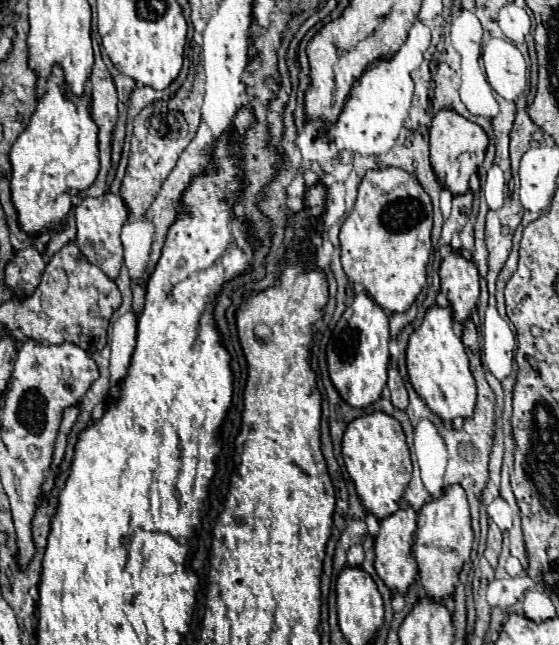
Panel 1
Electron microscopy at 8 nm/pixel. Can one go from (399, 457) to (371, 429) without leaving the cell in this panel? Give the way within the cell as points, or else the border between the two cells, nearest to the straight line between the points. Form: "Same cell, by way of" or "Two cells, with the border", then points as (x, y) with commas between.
Same cell, by way of (383, 441)

